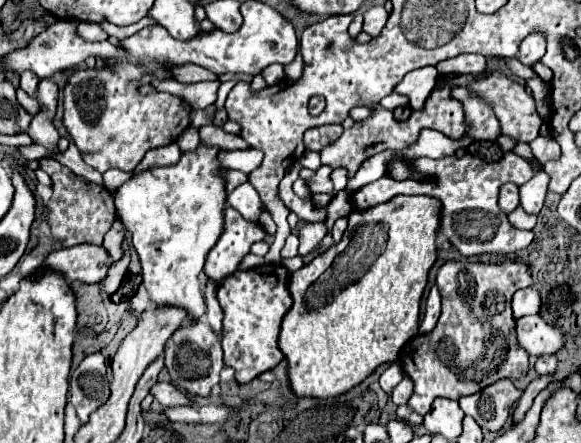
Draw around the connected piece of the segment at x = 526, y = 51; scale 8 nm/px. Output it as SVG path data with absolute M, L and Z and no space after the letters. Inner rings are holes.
M532 32L530 36L526 36L526 40L522 40L518 60L526 66L532 66L544 56L544 52L546 52L546 38L542 36L542 32Z

